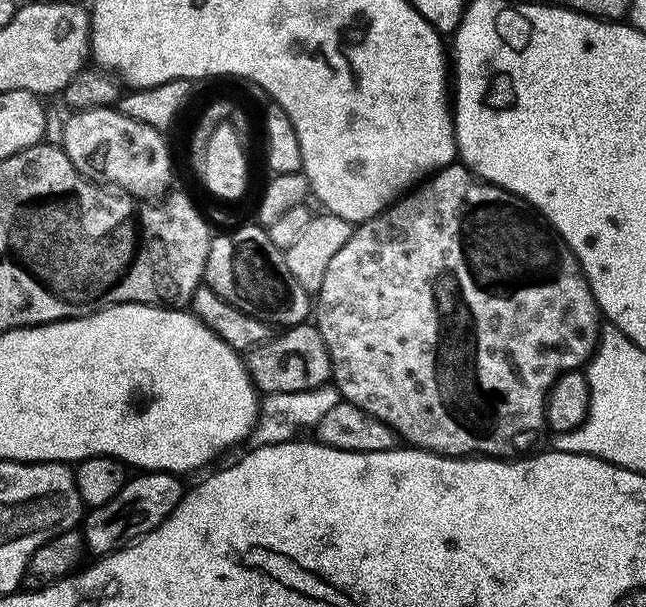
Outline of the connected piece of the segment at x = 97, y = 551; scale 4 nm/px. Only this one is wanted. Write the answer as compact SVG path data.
M141 471L133 475L128 483L106 502L106 506L91 509L83 517L82 531L86 541L86 548L93 557L108 556L127 544L135 544L150 530L154 530L178 506L186 491L181 477L174 472L146 472Z

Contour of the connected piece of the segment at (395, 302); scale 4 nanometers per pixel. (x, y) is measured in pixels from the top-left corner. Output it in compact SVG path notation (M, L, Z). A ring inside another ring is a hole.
M453 162L448 167L440 169L431 178L423 181L415 190L401 195L396 203L379 212L372 220L366 220L364 223L353 227L352 237L348 239L346 246L342 246L342 250L338 250L338 254L334 254L334 259L330 262L329 269L326 270L326 278L322 281L322 286L318 293L318 303L314 308L314 323L320 329L322 340L326 342L326 348L330 350L332 380L334 381L334 387L338 389L341 397L347 403L358 406L358 410L366 410L366 414L374 414L374 418L386 422L386 426L390 426L395 430L397 437L401 441L407 442L413 449L435 452L438 456L454 456L457 458L512 458L517 454L531 453L533 450L541 447L541 445L539 446L540 439L543 438L544 432L546 433L548 422L548 395L550 394L550 390L556 385L556 379L563 372L575 372L583 369L588 361L591 360L592 353L596 351L596 345L600 342L602 313L600 307L596 304L594 294L590 290L588 280L584 277L584 271L580 269L578 258L570 250L568 243L560 237L559 232L545 220L544 215L536 208L533 208L524 197L507 192L504 188L497 188L495 184L477 178L469 169L464 167L463 163Z

